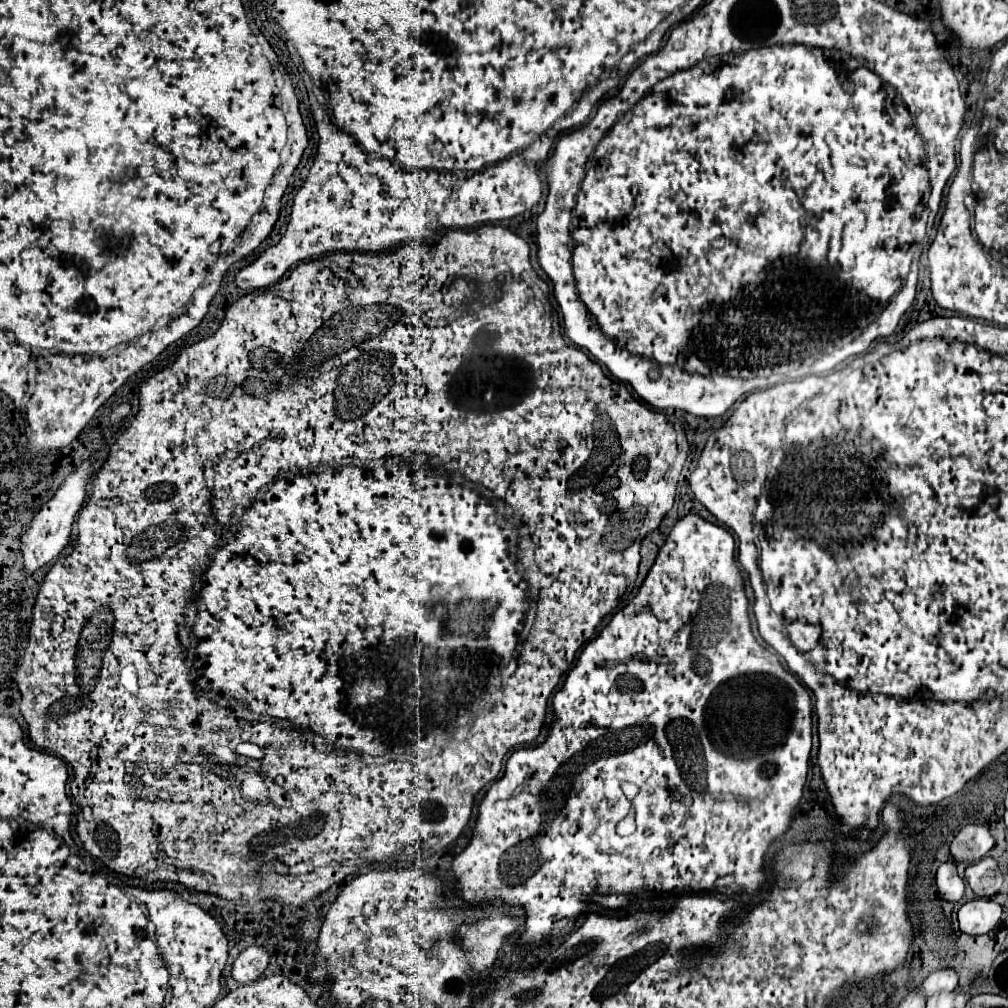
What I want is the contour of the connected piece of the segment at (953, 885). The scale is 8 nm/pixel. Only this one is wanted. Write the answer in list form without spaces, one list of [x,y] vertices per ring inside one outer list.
[[[952,860],[944,862],[936,872],[938,894],[948,902],[960,902],[964,896],[964,880],[958,876],[958,870]]]

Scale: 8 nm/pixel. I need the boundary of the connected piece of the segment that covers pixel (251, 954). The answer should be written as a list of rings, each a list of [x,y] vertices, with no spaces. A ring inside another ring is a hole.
[[[260,946],[246,948],[232,966],[232,978],[240,984],[248,984],[260,978],[260,974],[268,966],[268,954]]]

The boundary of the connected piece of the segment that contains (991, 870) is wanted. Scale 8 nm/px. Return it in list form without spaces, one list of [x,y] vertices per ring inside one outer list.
[[[986,856],[978,862],[968,864],[968,868],[964,872],[964,878],[978,898],[990,898],[1000,890],[1004,874],[998,868],[998,864],[994,862],[994,858]]]

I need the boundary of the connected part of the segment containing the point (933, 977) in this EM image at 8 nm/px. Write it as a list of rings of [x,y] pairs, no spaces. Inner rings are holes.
[[[938,968],[934,970],[922,984],[928,996],[936,992],[952,992],[958,986],[958,972],[954,968]]]

